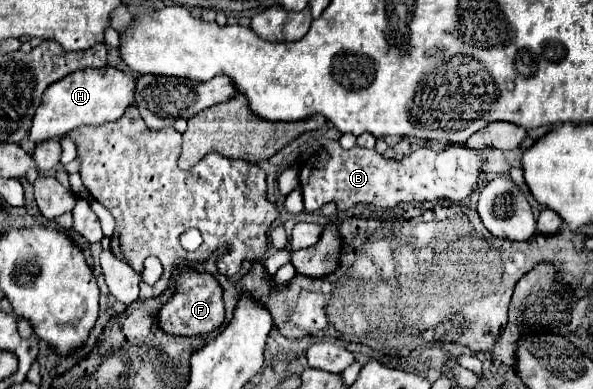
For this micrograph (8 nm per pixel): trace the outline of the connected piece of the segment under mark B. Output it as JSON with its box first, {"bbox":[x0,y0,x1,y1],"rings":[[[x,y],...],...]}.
{"bbox":[299,140,485,212],"rings":[[[329,140],[315,158],[303,164],[299,172],[305,210],[315,212],[325,202],[337,202],[339,210],[347,210],[359,202],[375,204],[379,208],[391,208],[399,202],[425,202],[425,200],[449,200],[463,202],[477,190],[481,166],[485,162],[483,150],[469,148],[467,144],[449,144],[443,150],[419,148],[409,156],[395,160],[379,154],[377,150],[355,146],[343,150],[335,140]]]}

